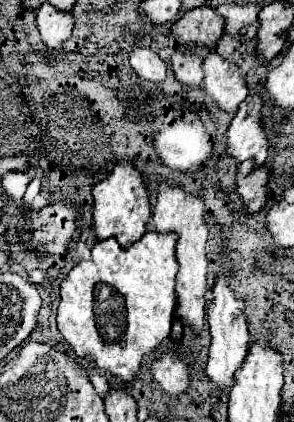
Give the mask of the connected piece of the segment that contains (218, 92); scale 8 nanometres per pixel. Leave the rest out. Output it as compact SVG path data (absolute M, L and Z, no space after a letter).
M216 50L208 52L204 58L204 80L202 88L212 98L212 102L222 112L236 112L246 100L248 88L242 80L238 66L228 64Z

